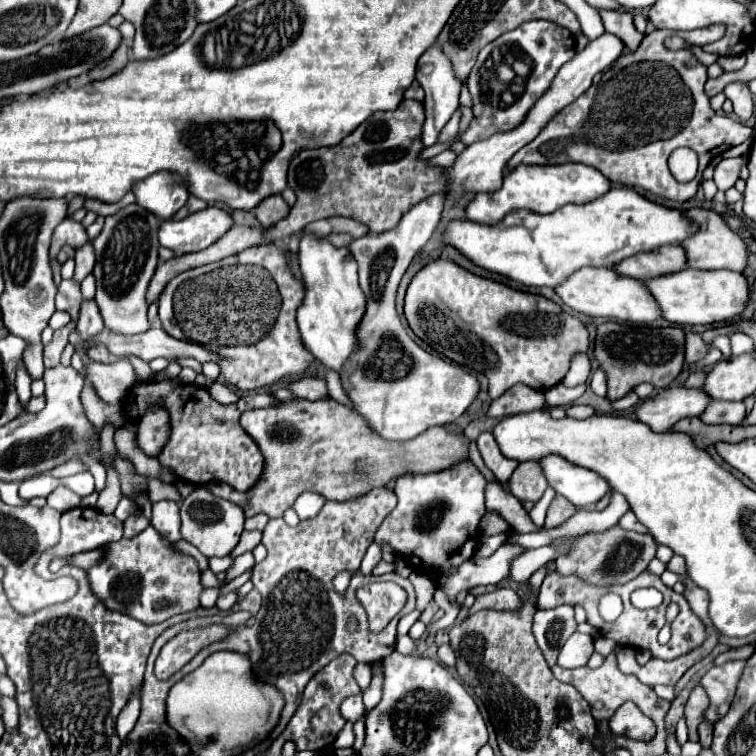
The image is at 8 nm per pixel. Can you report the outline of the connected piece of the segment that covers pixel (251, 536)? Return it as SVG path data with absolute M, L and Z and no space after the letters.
M245 530L245 532L241 534L239 544L231 550L231 556L237 558L237 556L241 556L241 554L245 554L245 552L251 552L259 542L261 542L261 532L259 532L259 530L253 530L253 532L247 532L247 530Z

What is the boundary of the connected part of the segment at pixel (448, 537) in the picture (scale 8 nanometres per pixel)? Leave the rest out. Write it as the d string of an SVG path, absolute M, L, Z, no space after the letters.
M461 460L447 470L429 472L429 474L401 474L395 480L395 494L399 502L395 510L379 526L375 534L375 542L389 542L415 570L425 570L425 572L441 572L441 570L447 572L449 566L465 562L465 560L457 560L455 556L465 552L467 558L473 556L479 542L477 536L479 520L485 514L485 476L479 472L479 468L473 462Z

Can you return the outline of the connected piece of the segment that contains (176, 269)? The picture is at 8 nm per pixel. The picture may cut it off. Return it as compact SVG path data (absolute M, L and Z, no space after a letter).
M403 100L395 112L375 112L367 122L357 126L347 138L343 138L335 146L323 146L315 150L301 150L289 164L287 186L297 194L297 202L291 212L275 222L269 230L251 228L251 226L233 226L223 238L201 252L175 256L167 262L161 262L149 282L147 288L147 304L157 302L163 288L177 274L191 270L195 266L219 262L227 256L239 254L251 246L271 244L287 240L297 234L309 222L329 218L329 216L345 216L355 218L357 222L369 226L371 232L385 232L399 224L405 212L411 210L423 198L439 192L439 170L425 164L425 160L417 160L417 154L423 146L419 146L419 130L425 118L425 110L421 102Z

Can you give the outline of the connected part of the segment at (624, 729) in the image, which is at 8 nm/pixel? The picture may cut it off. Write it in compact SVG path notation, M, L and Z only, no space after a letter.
M625 702L617 710L617 714L611 716L609 726L617 734L625 734L631 738L643 738L643 740L651 738L655 732L653 722L633 702Z

